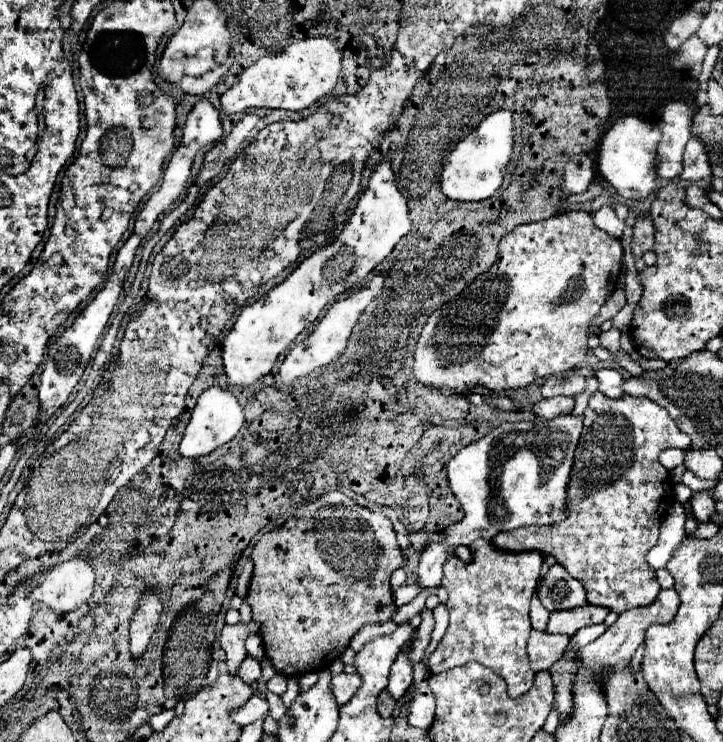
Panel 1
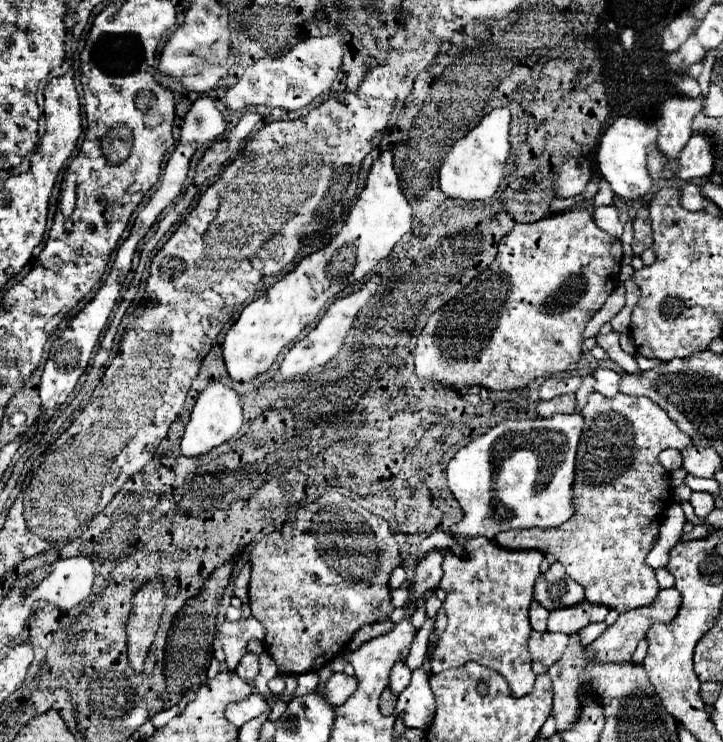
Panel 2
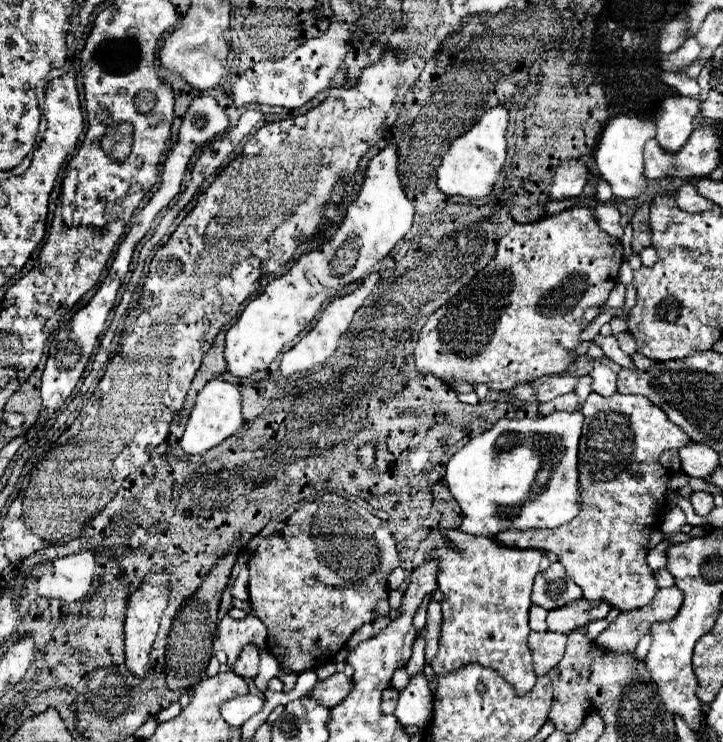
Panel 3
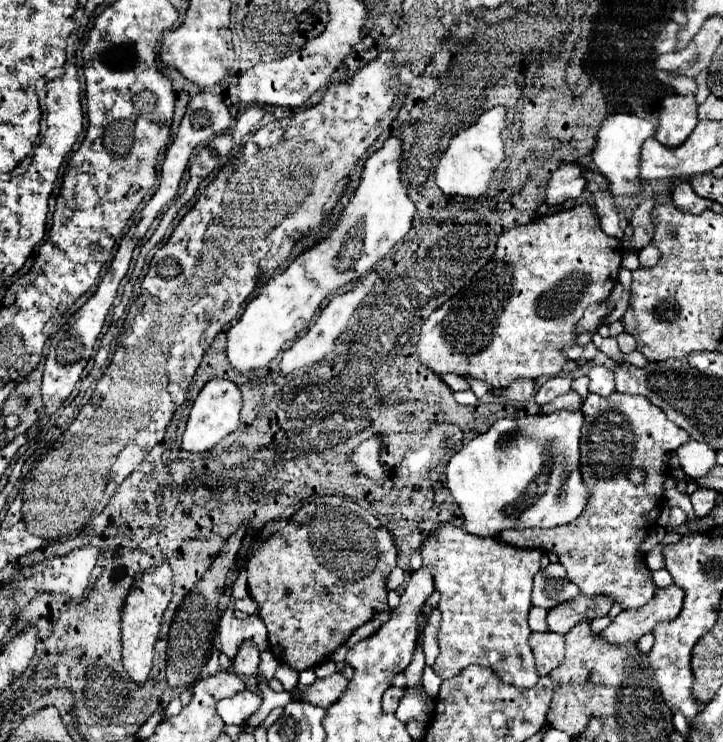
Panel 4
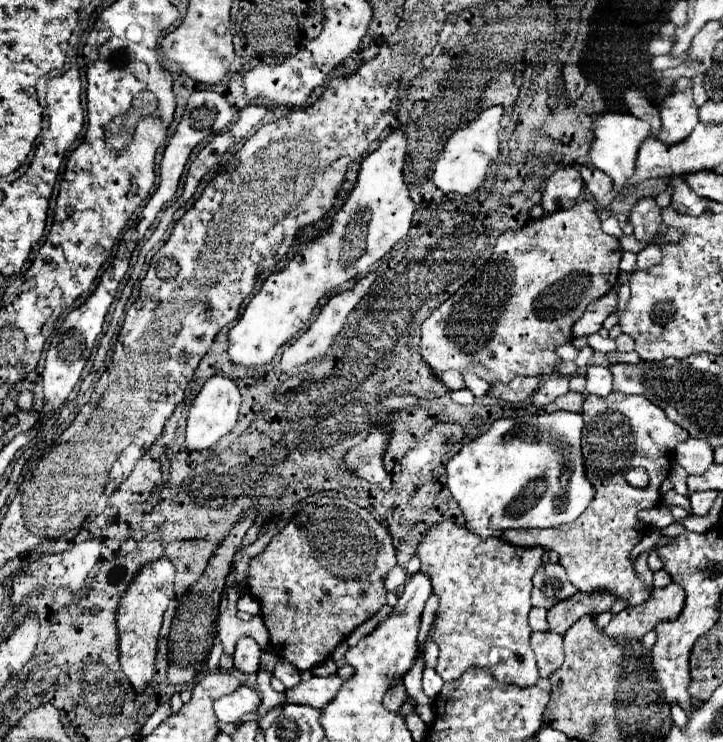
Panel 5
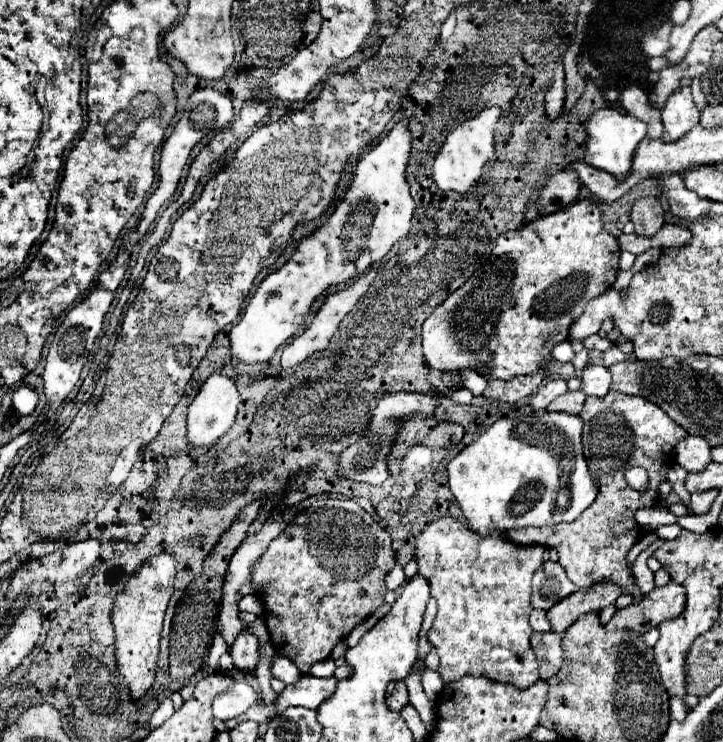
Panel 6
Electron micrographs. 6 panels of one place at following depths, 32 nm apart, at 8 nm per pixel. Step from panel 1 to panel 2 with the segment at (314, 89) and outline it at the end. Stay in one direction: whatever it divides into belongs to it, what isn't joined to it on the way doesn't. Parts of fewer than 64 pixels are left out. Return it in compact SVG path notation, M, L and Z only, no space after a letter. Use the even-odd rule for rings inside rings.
M334 32L322 38L306 38L294 44L286 54L278 58L260 58L256 64L246 68L244 76L224 94L228 110L244 110L248 106L270 106L284 110L300 110L316 100L322 92L330 92L340 72L344 54L342 34Z

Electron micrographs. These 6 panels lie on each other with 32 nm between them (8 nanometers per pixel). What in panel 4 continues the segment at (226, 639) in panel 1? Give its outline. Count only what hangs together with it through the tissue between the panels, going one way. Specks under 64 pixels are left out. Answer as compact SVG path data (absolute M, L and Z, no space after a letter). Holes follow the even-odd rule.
M234 602L226 608L224 616L218 622L218 636L222 642L222 652L234 660L242 642L253 640L260 651L268 649L268 631L258 616L248 616L246 620L238 620L232 616Z

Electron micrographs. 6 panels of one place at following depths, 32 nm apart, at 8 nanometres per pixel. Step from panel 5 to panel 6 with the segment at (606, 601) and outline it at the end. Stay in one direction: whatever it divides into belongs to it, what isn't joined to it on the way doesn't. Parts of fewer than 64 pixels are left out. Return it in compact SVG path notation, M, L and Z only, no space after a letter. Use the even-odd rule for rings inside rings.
M592 588L592 592L574 592L572 596L560 600L548 610L548 622L552 624L552 630L562 634L568 626L572 626L582 614L586 612L600 612L616 602L620 592L616 588Z

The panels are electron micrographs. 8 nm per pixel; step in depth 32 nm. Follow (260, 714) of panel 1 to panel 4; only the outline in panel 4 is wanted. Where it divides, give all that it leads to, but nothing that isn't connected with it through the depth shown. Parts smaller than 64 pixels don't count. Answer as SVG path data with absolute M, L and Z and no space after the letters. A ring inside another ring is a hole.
M244 690L244 692L228 698L228 700L220 700L218 712L226 724L242 726L244 720L248 720L260 708L260 704L262 704L260 694Z

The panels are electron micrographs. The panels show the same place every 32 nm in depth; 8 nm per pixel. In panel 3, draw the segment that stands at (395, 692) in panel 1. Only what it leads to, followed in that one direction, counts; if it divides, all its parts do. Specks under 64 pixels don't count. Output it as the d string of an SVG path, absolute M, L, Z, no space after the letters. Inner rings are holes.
M398 666L394 670L394 676L392 676L392 688L394 690L404 690L408 686L408 682L410 682L410 674L406 672L404 666Z

